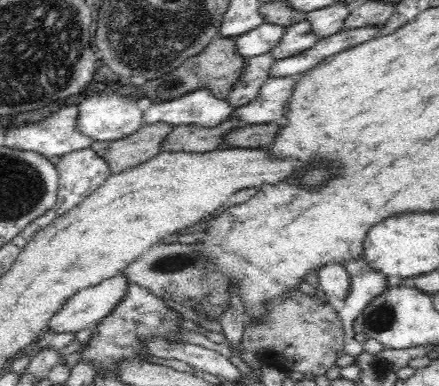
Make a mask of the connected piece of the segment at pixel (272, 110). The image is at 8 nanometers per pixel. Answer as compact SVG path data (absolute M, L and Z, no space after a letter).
M297 76L270 77L259 89L259 95L243 105L235 108L231 118L239 118L244 125L282 122L287 107L287 99L291 97Z

